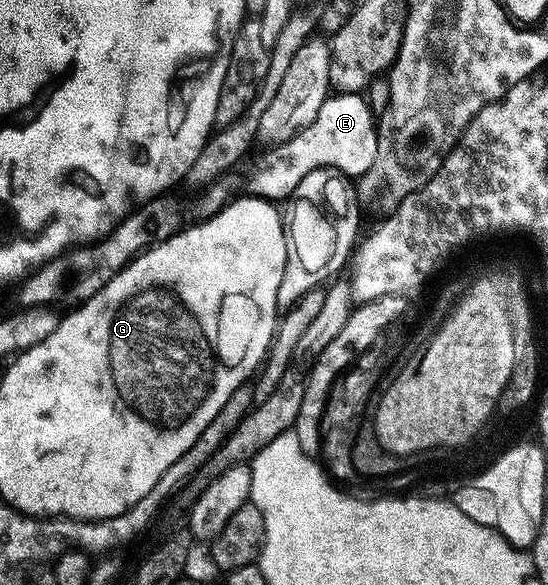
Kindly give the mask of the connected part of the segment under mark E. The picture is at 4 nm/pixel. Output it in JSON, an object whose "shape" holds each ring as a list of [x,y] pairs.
{"shape":[[[331,94],[324,105],[320,105],[320,113],[316,113],[312,125],[300,129],[288,142],[277,144],[271,150],[274,152],[259,165],[252,179],[253,194],[271,201],[289,200],[296,185],[300,185],[312,169],[321,167],[340,169],[346,175],[359,177],[373,165],[379,142],[376,115],[370,110],[369,102],[361,94]]]}

